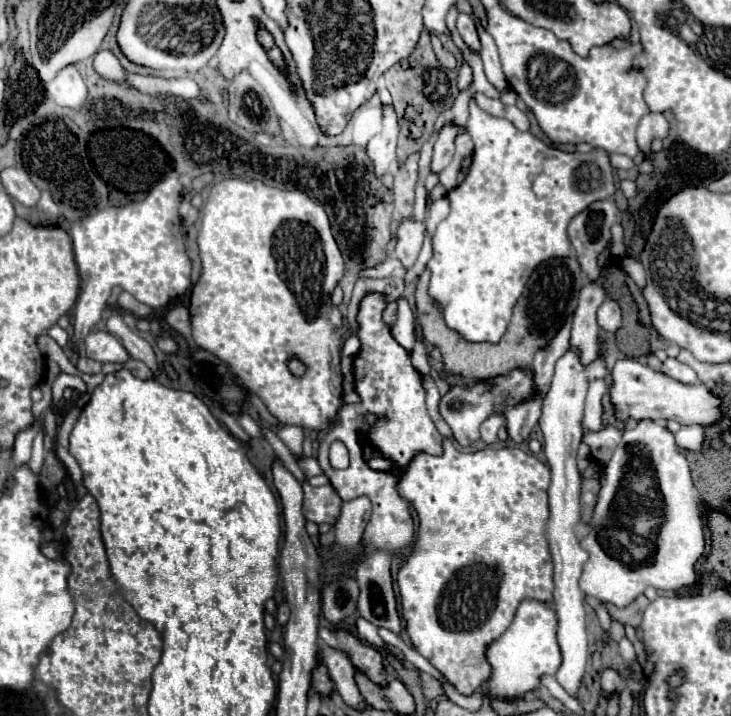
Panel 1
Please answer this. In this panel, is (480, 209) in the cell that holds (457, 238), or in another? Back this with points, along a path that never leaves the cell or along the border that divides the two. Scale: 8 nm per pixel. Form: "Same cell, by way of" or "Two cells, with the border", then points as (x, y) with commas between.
Same cell, by way of (464, 237)

